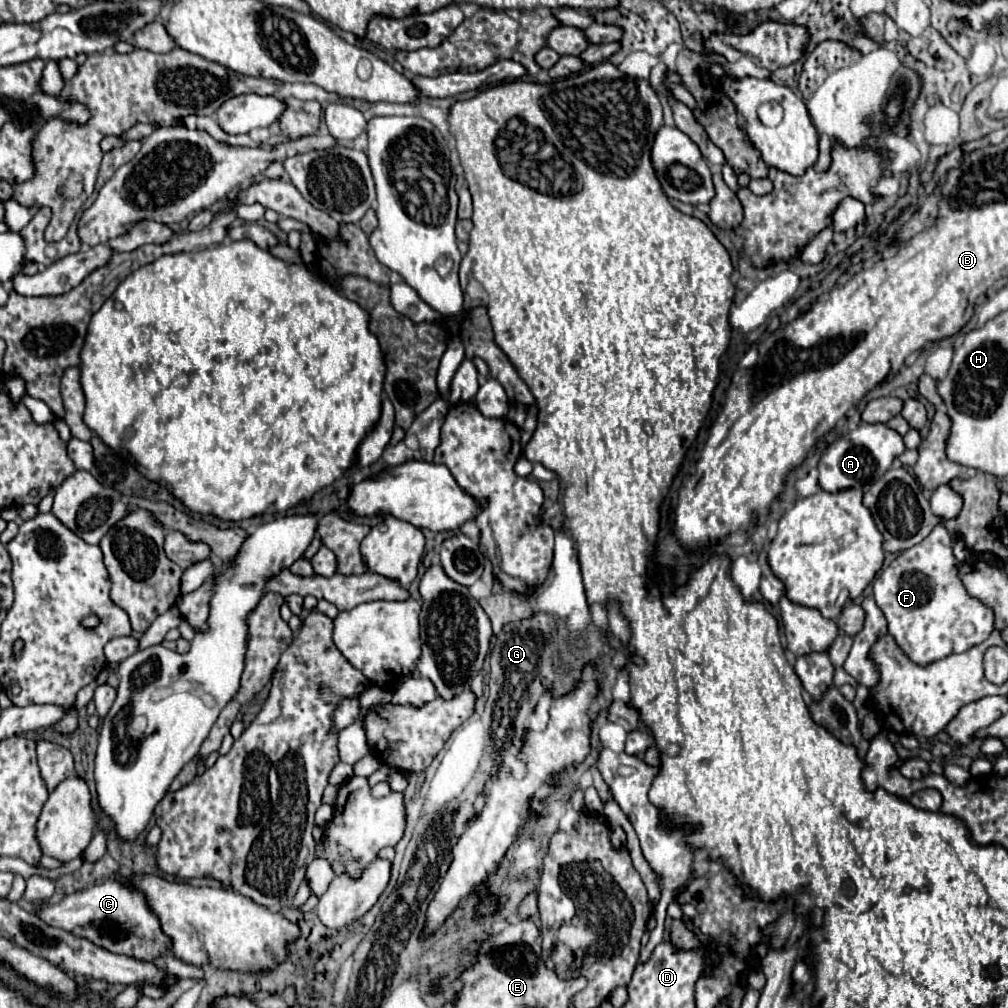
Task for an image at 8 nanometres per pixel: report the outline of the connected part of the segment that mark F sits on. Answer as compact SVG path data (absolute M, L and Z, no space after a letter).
M938 525L918 545L902 551L874 581L874 599L888 621L888 633L918 665L928 665L950 653L962 653L982 643L994 629L990 607L972 599L958 579L948 531Z

